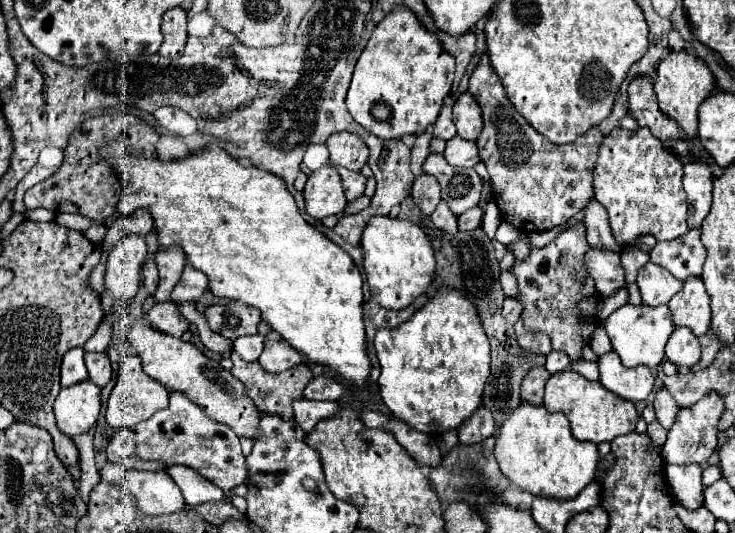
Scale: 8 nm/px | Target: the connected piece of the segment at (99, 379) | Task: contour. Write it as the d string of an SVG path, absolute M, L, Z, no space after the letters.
M86 353L84 361L86 361L88 373L90 373L88 381L92 381L98 387L104 387L110 381L108 379L108 367L112 367L106 353Z

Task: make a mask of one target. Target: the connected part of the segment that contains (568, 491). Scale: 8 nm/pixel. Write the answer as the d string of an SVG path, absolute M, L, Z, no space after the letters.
M520 403L516 411L502 423L500 435L496 437L496 449L494 449L496 461L500 465L500 471L518 487L532 491L536 497L548 497L548 499L574 499L588 483L594 481L594 473L600 461L598 447L588 441L578 441L572 437L568 419L564 413L548 413L544 407L532 407L526 403Z

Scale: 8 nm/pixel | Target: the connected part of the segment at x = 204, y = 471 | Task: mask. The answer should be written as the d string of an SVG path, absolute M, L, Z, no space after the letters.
M170 393L170 405L164 411L152 415L152 419L138 423L134 427L136 433L136 455L144 461L160 461L166 467L186 465L218 485L222 491L230 491L236 485L246 481L246 459L240 449L238 435L216 423L200 411L186 395Z

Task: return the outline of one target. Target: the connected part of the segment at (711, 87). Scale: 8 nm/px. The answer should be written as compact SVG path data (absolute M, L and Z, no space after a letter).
M670 51L666 61L660 61L656 71L656 85L654 91L658 95L660 111L666 113L670 119L678 123L678 127L684 131L684 137L690 141L690 159L692 161L704 161L704 145L698 139L698 107L706 97L710 97L716 91L716 81L712 71L706 67L706 63L700 63L694 55L688 55L686 51Z

